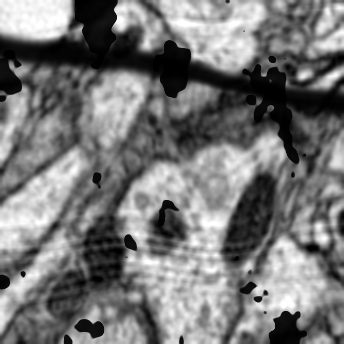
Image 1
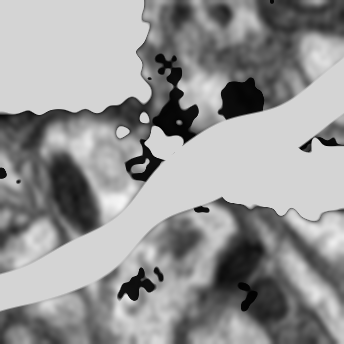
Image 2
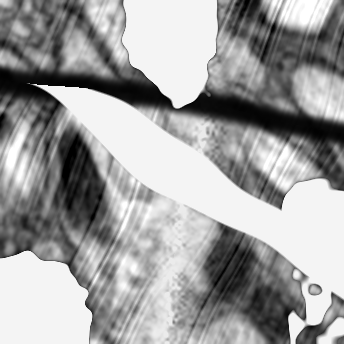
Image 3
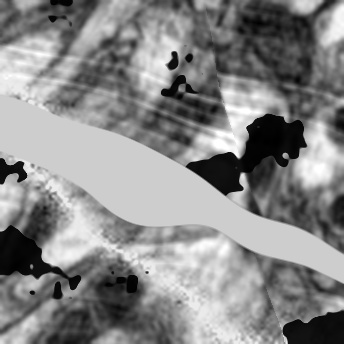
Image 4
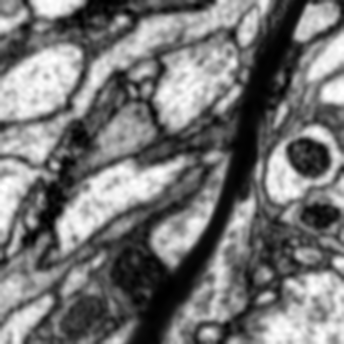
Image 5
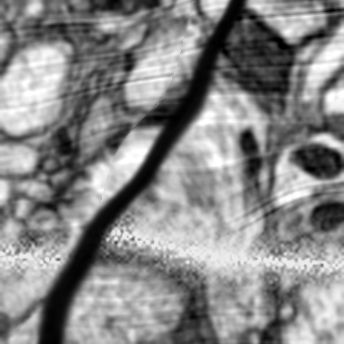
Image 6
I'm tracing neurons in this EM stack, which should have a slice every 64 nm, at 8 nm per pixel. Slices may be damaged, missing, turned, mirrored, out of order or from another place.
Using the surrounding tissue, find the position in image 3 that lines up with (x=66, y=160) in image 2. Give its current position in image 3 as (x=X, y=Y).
(x=81, y=151)

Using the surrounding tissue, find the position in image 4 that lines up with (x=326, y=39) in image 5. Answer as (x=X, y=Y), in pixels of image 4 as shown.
(x=329, y=8)

